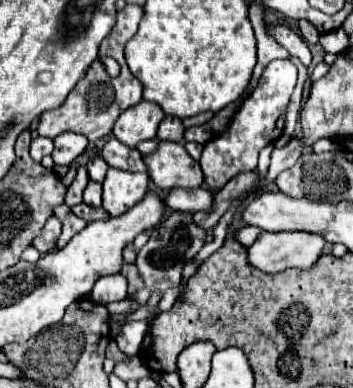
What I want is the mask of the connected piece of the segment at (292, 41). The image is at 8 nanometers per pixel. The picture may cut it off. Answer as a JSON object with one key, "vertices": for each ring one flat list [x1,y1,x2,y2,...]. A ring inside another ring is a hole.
{"vertices":[[267,24,267,34,273,36,285,50,289,50,291,56,299,56,299,60,303,64,311,64,311,52,309,46,305,44,305,40,295,34,289,26,283,24]]}

